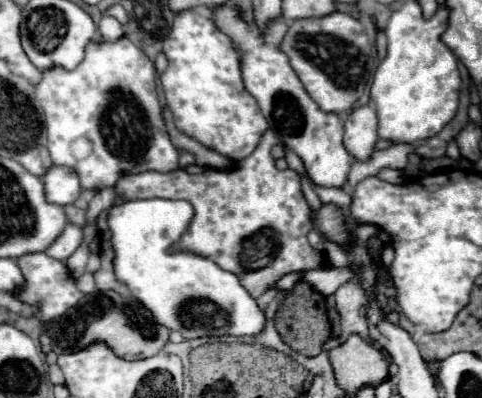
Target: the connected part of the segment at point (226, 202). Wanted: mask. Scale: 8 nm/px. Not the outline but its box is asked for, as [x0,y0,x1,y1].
[113,131,323,299]

